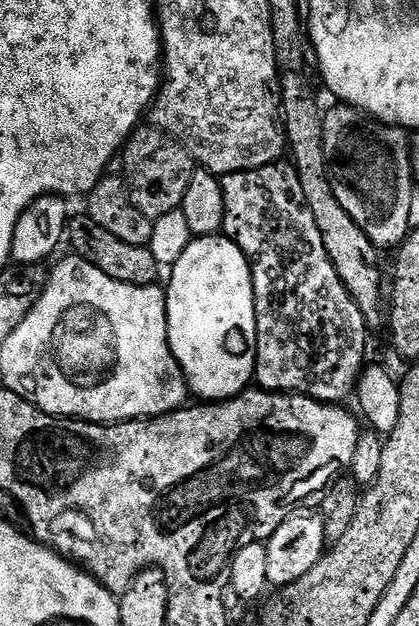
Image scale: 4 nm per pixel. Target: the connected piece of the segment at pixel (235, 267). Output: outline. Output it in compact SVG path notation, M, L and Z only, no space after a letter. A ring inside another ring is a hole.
M220 233L218 235L200 235L192 238L187 245L185 253L181 253L175 266L170 268L171 284L166 284L167 292L167 340L171 346L173 357L179 363L179 368L187 380L187 390L192 396L196 395L199 401L222 401L224 399L233 399L242 391L248 390L252 386L255 378L255 346L257 345L257 325L255 324L255 294L253 285L249 282L249 264L247 254L239 248L232 239Z

